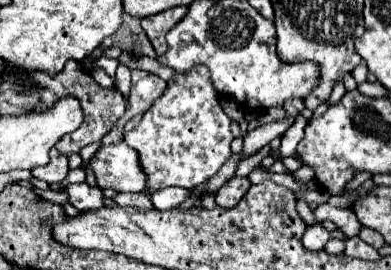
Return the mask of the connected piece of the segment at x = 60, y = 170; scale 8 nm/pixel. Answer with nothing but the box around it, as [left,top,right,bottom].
[32,149,70,185]

